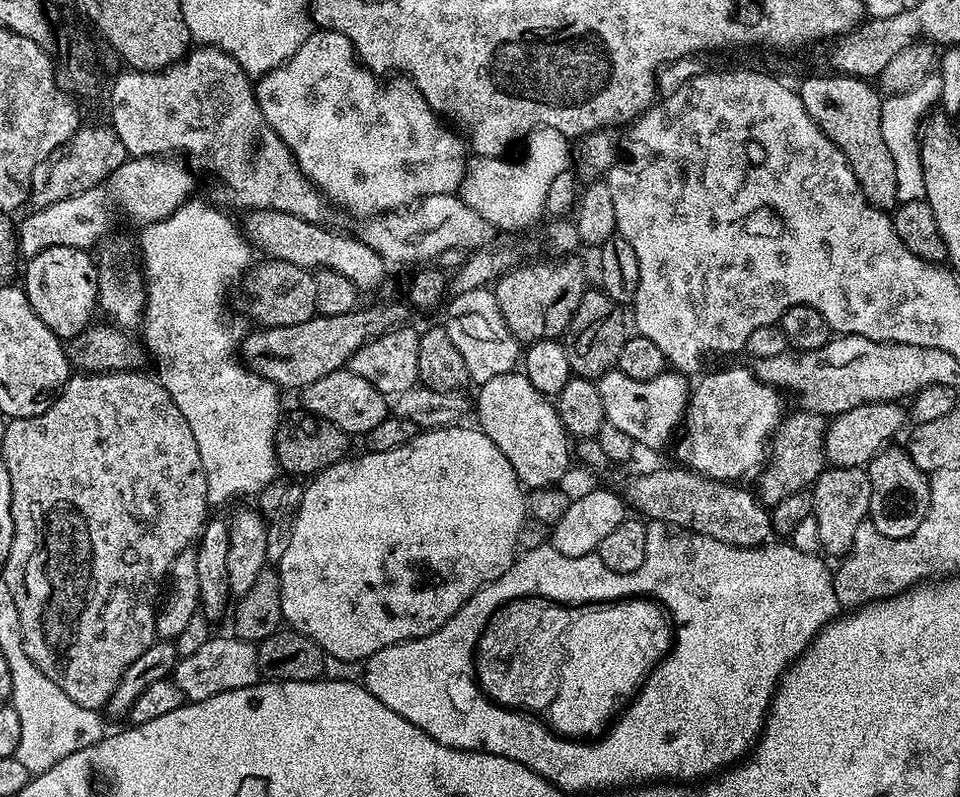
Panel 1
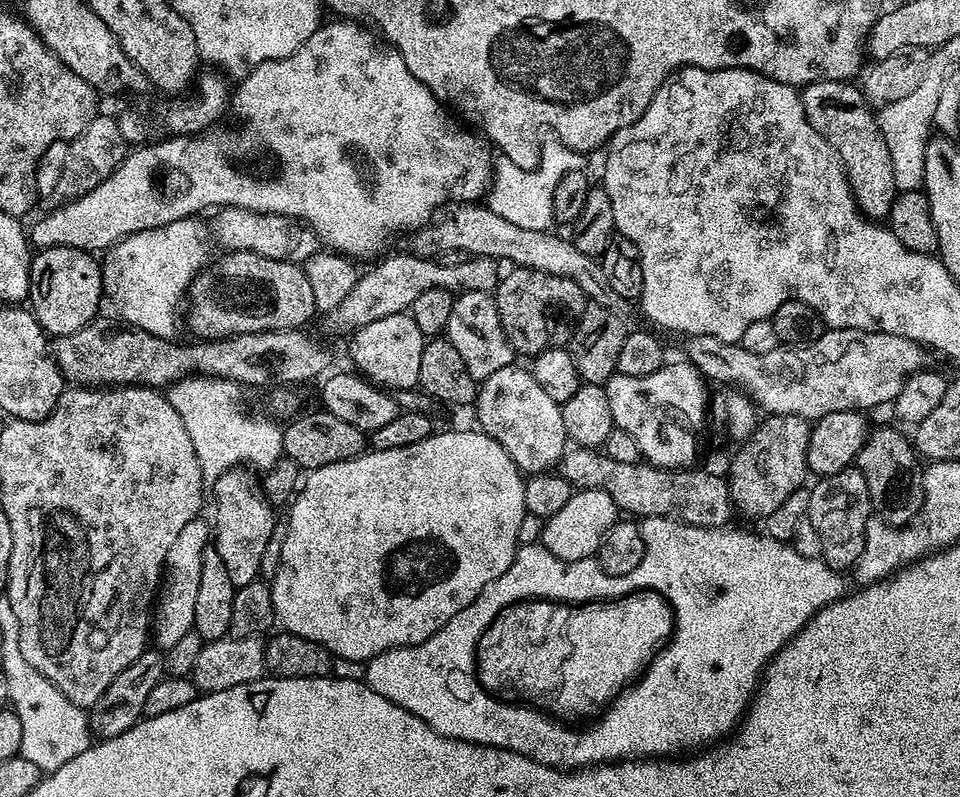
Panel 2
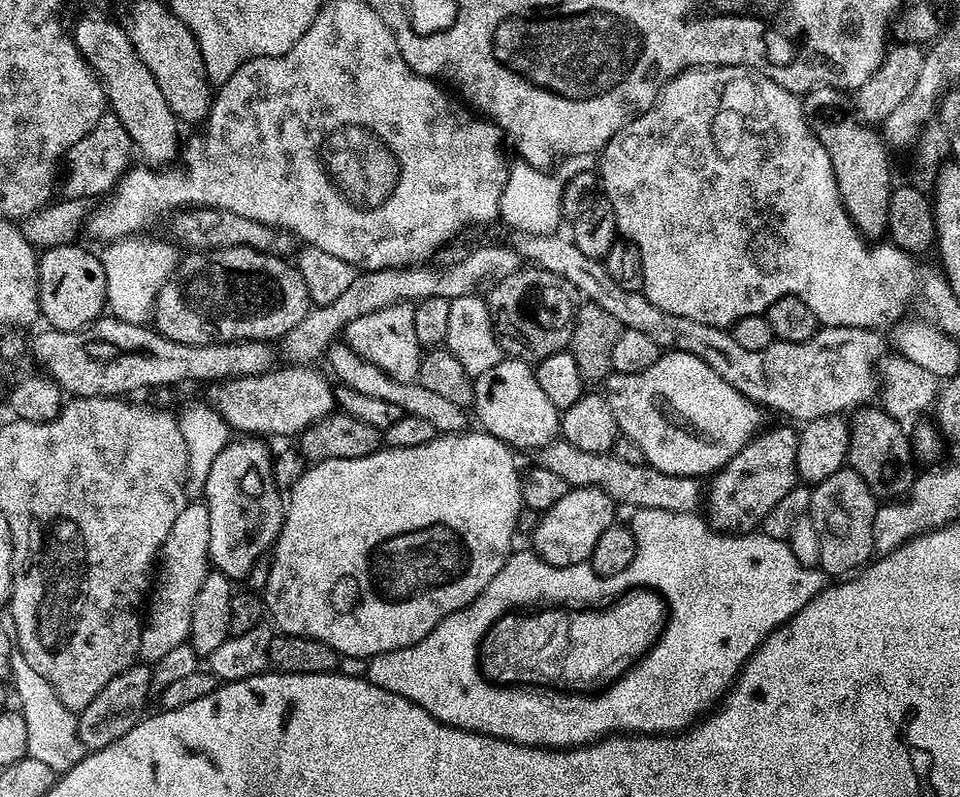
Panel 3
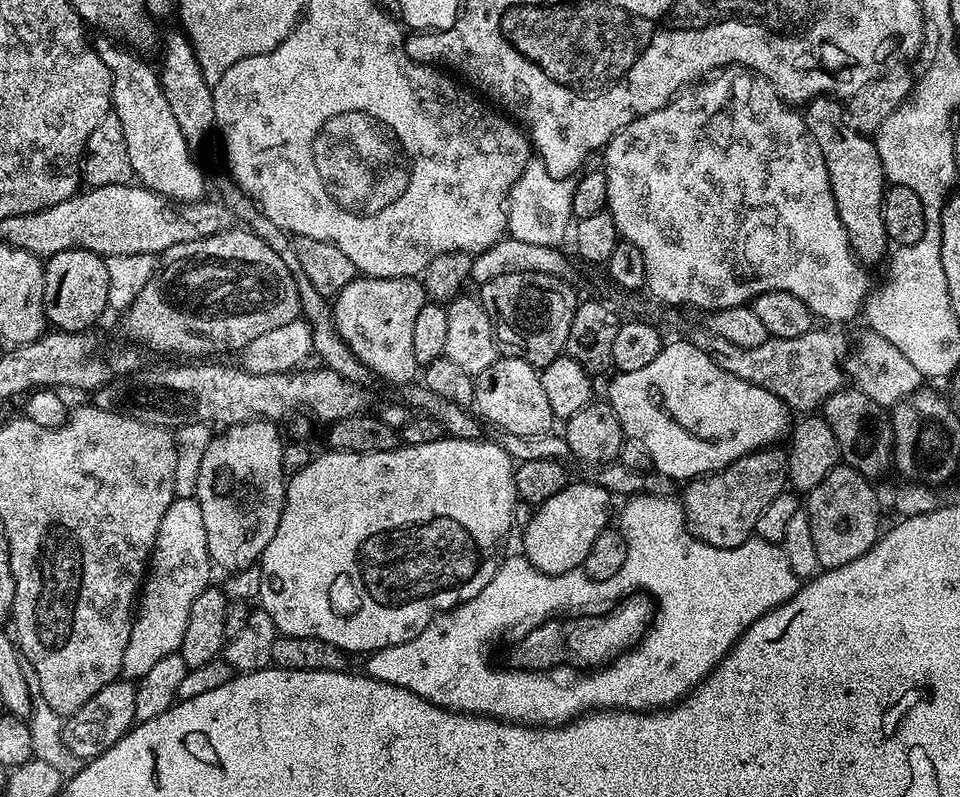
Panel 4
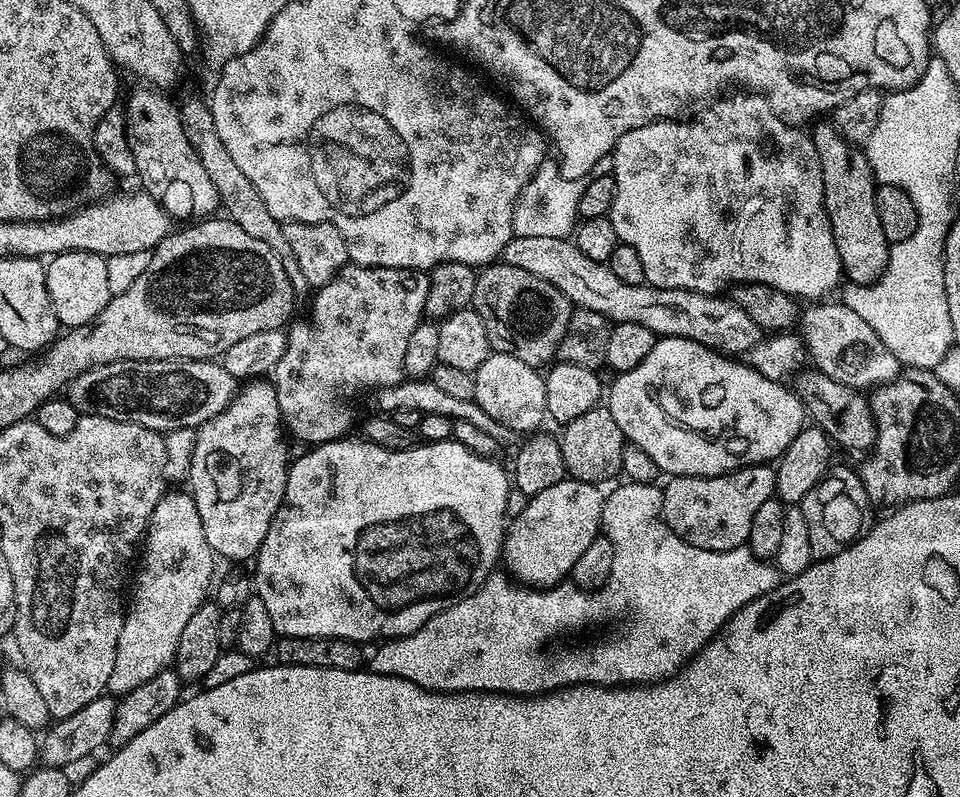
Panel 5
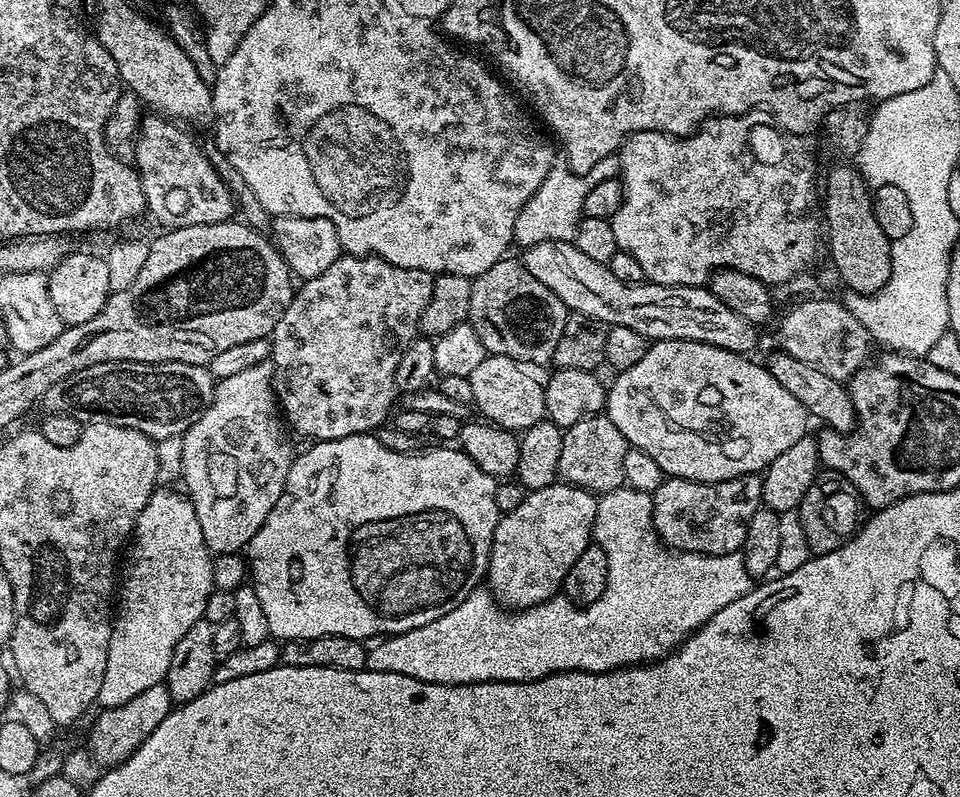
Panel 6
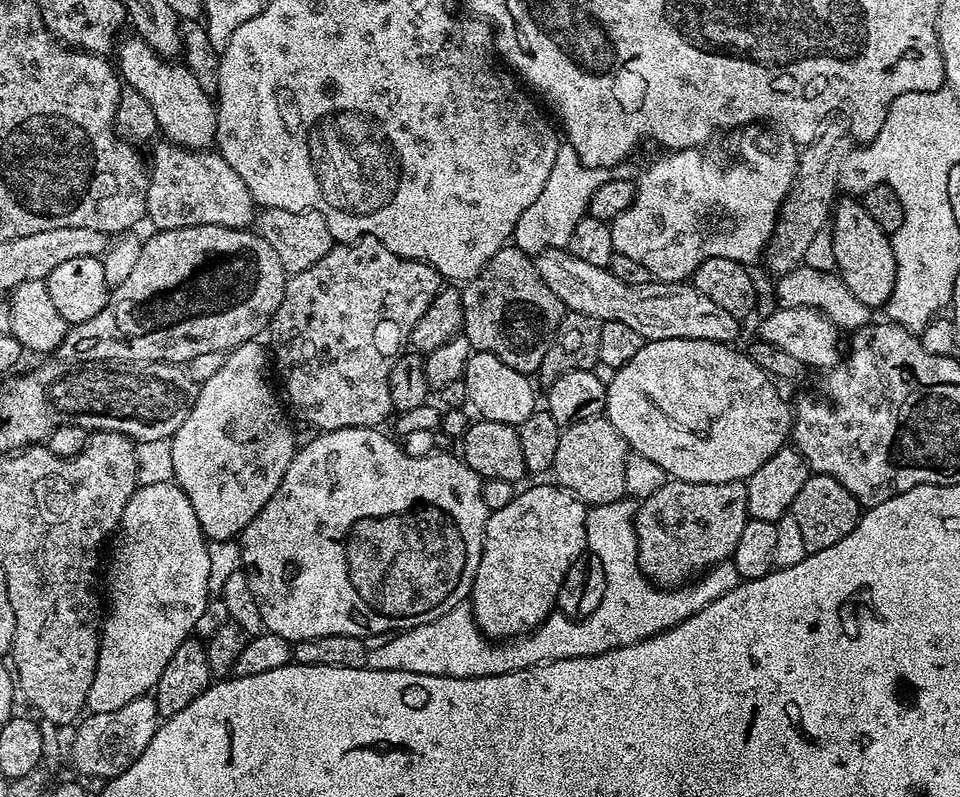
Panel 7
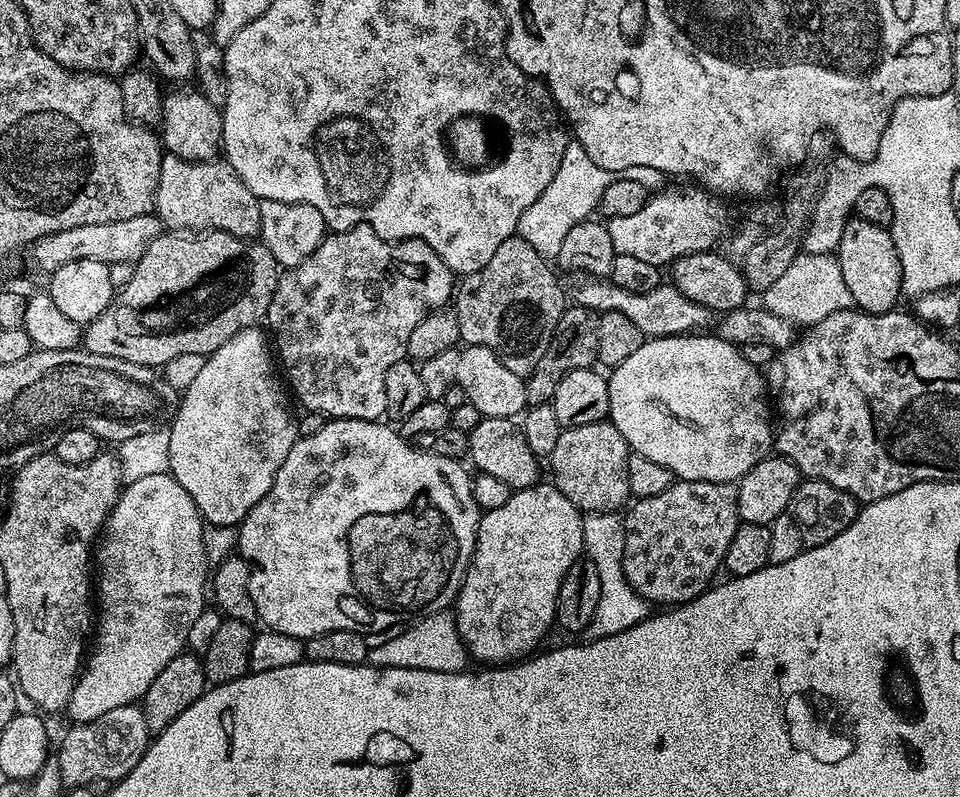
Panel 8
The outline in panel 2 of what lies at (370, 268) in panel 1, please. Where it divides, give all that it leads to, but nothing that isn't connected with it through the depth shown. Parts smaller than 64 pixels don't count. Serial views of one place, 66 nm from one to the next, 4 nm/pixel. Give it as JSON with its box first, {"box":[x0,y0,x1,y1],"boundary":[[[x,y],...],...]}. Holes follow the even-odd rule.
{"box":[210,208,322,266],"boundary":[[[220,208],[210,220],[210,236],[225,253],[249,252],[262,254],[262,258],[274,258],[274,262],[290,262],[303,266],[310,257],[321,251],[322,242],[316,231],[309,228],[303,220],[292,216],[279,216],[269,212],[255,212],[241,208]],[[217,215],[217,216],[216,216]]]}

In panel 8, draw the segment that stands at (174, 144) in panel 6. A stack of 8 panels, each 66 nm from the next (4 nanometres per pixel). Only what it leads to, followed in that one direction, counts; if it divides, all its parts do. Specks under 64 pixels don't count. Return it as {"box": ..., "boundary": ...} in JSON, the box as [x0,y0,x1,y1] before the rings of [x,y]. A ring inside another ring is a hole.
{"box":[154,154,260,240],"boundary":[[[165,154],[158,174],[154,212],[165,229],[180,234],[225,232],[243,240],[260,235],[260,201],[236,171],[219,159],[194,164]]]}

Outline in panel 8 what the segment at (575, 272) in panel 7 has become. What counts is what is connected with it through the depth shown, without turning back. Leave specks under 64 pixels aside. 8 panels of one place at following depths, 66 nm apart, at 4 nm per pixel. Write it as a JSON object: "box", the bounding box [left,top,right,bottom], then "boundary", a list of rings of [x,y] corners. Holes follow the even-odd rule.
{"box":[575,278,712,337],"boundary":[[[584,278],[576,288],[575,303],[581,308],[589,308],[591,312],[621,312],[642,330],[645,337],[685,335],[703,328],[712,313],[708,308],[692,299],[686,298],[672,283],[662,282],[648,294],[630,294],[630,290],[622,290],[622,286],[612,283],[608,278]]]}

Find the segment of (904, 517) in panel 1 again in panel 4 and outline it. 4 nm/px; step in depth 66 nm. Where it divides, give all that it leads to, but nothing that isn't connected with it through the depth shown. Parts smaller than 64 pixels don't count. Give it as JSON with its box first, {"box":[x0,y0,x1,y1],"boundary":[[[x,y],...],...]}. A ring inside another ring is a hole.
{"box":[822,386,893,478],"boundary":[[[848,386],[833,394],[824,401],[822,415],[838,438],[840,455],[848,467],[869,478],[884,476],[888,467],[889,470],[893,467],[893,435],[889,413],[866,394],[862,394],[859,388]]]}

